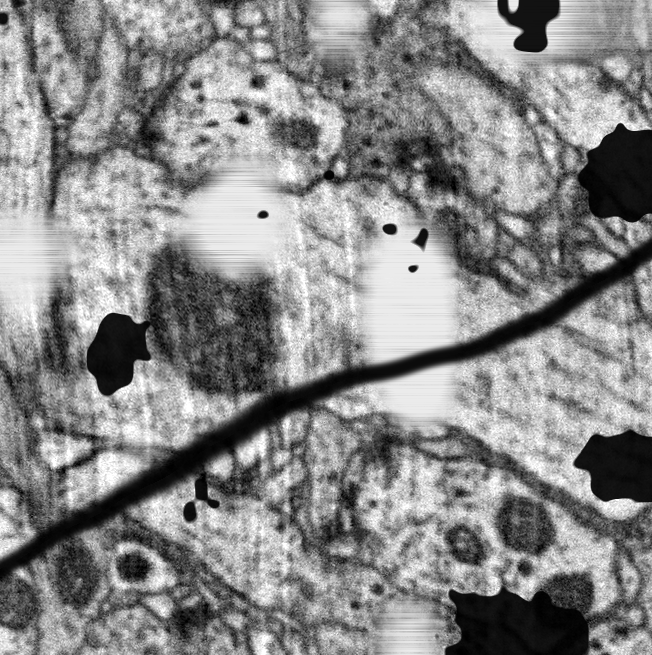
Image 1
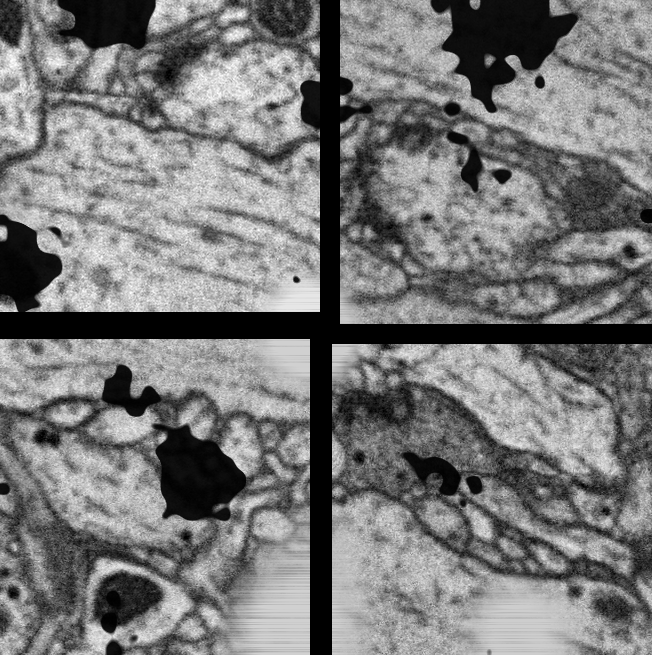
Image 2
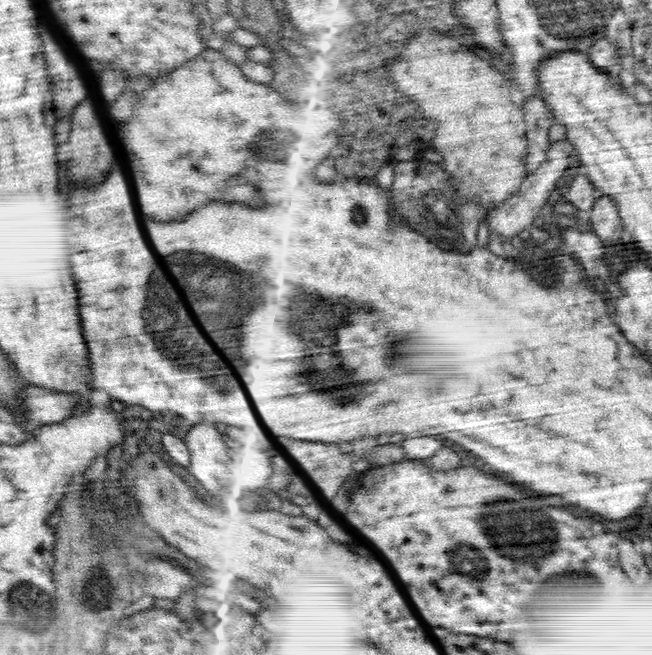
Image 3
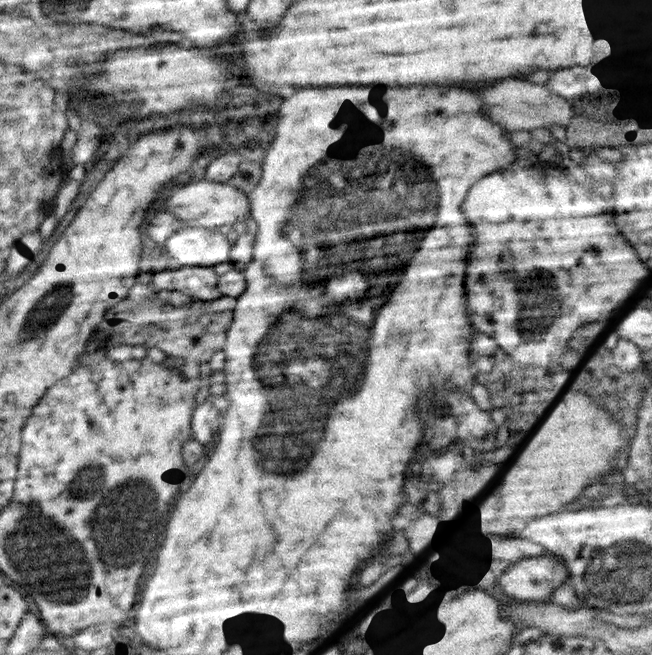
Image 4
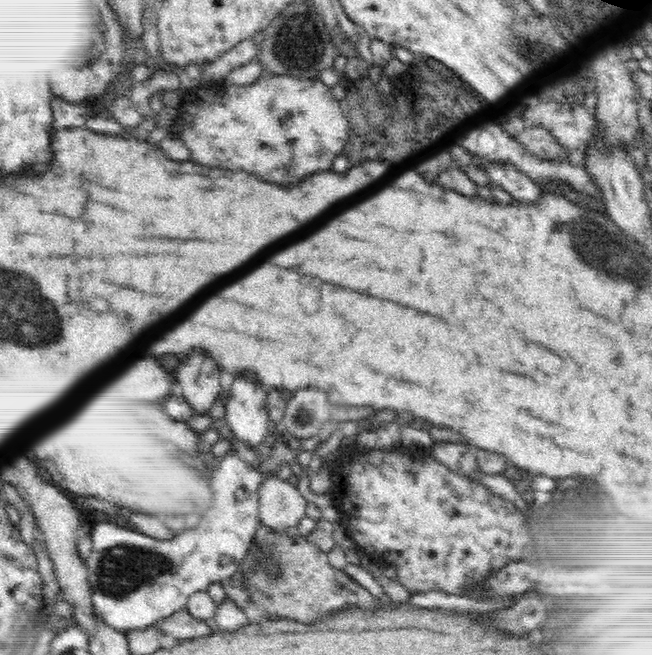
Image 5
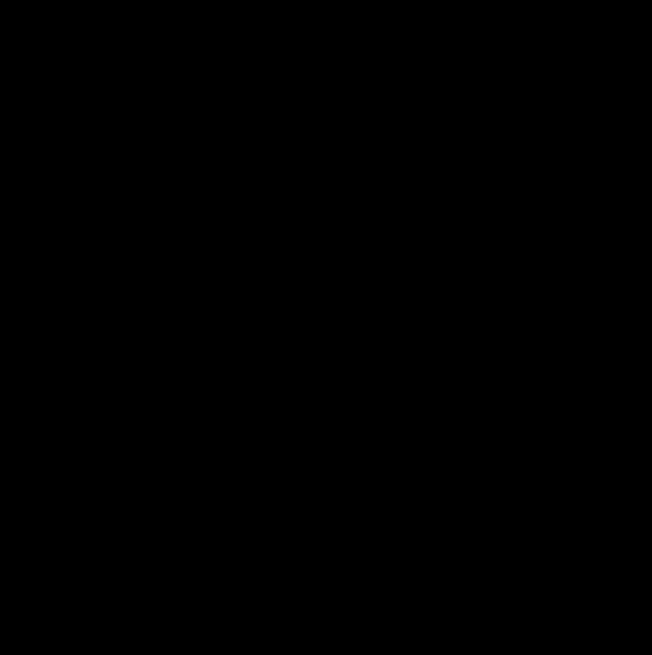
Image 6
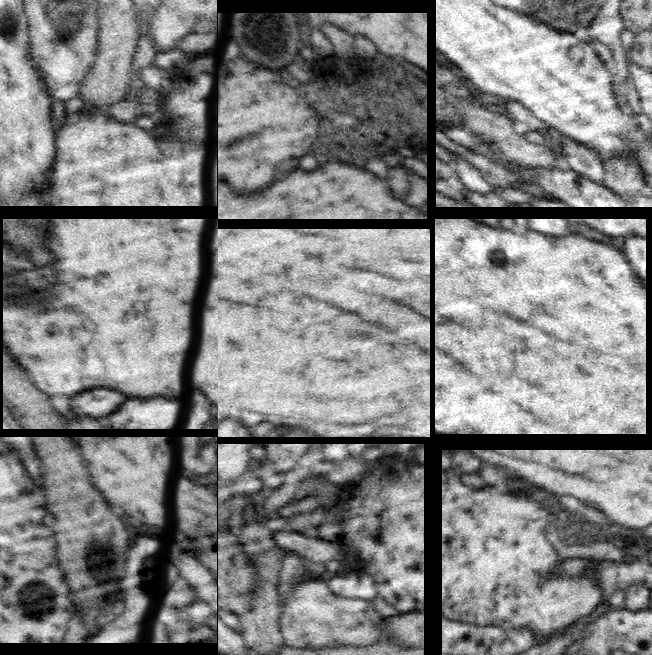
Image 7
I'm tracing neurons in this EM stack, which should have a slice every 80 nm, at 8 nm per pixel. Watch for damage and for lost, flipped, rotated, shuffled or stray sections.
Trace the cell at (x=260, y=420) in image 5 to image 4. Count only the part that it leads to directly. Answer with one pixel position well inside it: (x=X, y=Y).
(x=199, y=247)

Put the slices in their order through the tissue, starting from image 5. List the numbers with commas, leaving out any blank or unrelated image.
5, 2, 7, 1, 3, 4

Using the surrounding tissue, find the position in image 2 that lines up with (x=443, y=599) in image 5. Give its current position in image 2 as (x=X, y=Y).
(x=460, y=273)

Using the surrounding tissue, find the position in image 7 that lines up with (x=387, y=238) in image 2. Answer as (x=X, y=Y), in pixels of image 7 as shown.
(x=360, y=576)

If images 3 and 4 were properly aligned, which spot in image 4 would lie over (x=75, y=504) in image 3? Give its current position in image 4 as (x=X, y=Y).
(x=167, y=49)

